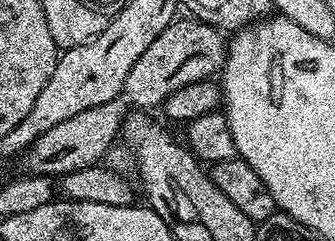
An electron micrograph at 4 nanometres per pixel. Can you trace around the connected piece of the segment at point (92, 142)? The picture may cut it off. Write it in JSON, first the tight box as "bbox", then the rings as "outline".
{"bbox":[24,19,228,178],"outline":[[[175,19],[166,27],[164,34],[160,34],[160,38],[156,38],[156,42],[140,54],[140,58],[136,58],[136,66],[132,66],[132,70],[128,70],[128,78],[124,78],[122,93],[112,98],[112,102],[72,114],[72,118],[52,126],[52,130],[44,130],[44,134],[40,134],[40,138],[36,138],[36,142],[32,142],[24,153],[25,171],[35,176],[61,178],[65,172],[93,168],[113,146],[114,139],[119,139],[122,123],[132,110],[157,109],[169,96],[176,94],[176,90],[221,73],[228,47],[227,41],[222,41],[223,33],[203,20],[189,19]]]}

